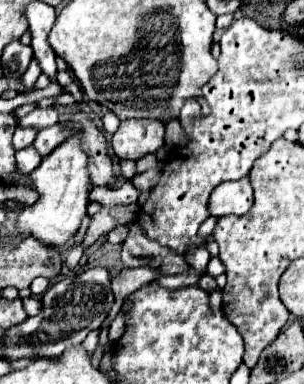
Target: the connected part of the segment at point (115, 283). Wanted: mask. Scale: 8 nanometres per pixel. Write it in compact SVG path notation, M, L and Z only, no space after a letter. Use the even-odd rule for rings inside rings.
M122 268L112 276L112 292L114 292L114 306L106 318L106 322L112 322L114 316L120 312L122 302L126 296L130 296L132 292L136 292L138 288L142 288L144 284L152 282L154 278L158 278L160 272L152 270L152 268Z

